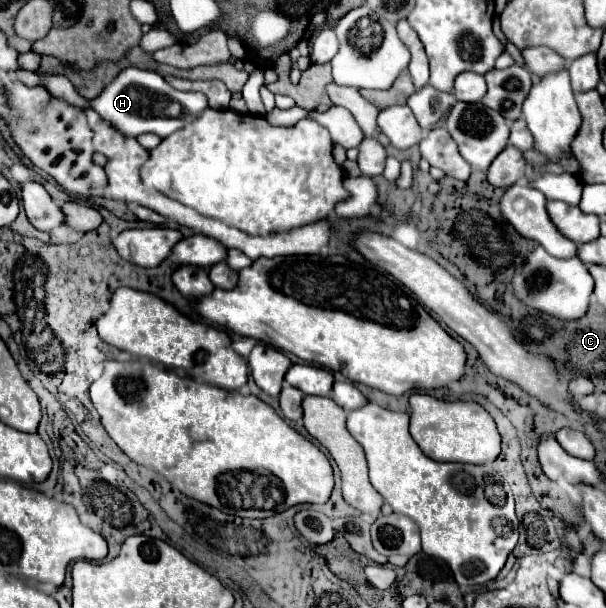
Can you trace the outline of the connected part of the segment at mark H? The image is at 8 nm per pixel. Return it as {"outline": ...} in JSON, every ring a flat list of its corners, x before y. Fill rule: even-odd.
{"outline":[[124,68,90,104,114,128,134,138,144,132,154,132,160,138,166,138,194,122,194,118,208,108,206,96,202,92,172,90,160,74,140,68]]}

